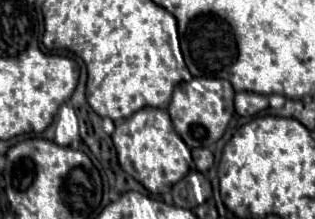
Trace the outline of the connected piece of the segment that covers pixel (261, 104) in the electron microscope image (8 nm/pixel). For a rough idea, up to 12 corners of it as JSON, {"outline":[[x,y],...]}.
{"outline":[[241,91],[235,95],[235,111],[243,117],[265,111],[265,95]]}

